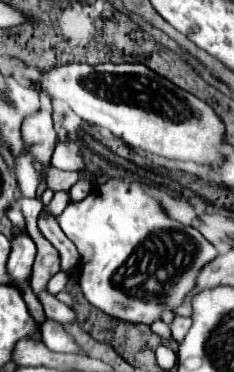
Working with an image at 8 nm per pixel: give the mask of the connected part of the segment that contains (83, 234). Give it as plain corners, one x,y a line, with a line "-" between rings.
118,179
106,181
104,185
92,189
86,199
78,203
68,203
64,213
58,217
58,225
64,235
78,247
80,253
80,289
84,297
104,311
106,315
128,321
150,325
160,317
164,309
174,309
182,303
194,287
198,271
212,261
218,253
194,227
172,221
162,205
146,195
138,183
124,183

